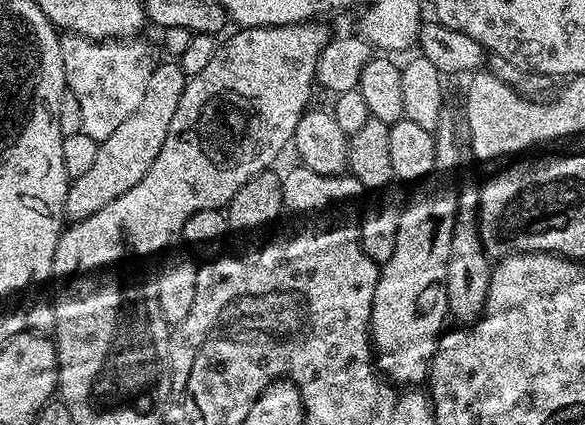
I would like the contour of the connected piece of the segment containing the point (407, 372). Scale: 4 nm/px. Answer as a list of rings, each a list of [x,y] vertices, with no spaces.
[[[423,187],[403,205],[401,225],[397,225],[397,245],[393,257],[381,265],[371,310],[371,346],[378,367],[392,384],[419,385],[428,378],[431,359],[439,348],[439,336],[445,330],[447,309],[447,270],[453,241],[455,218],[459,212],[459,193],[451,187]]]

